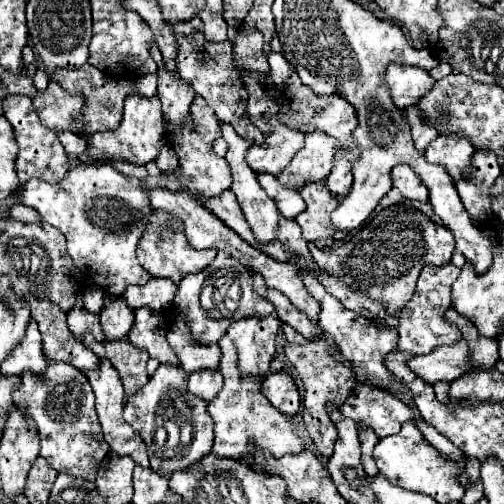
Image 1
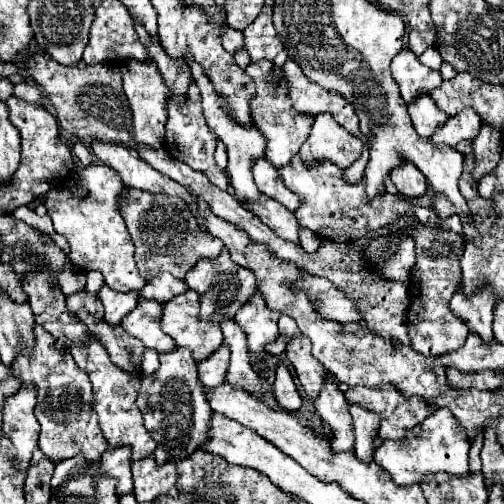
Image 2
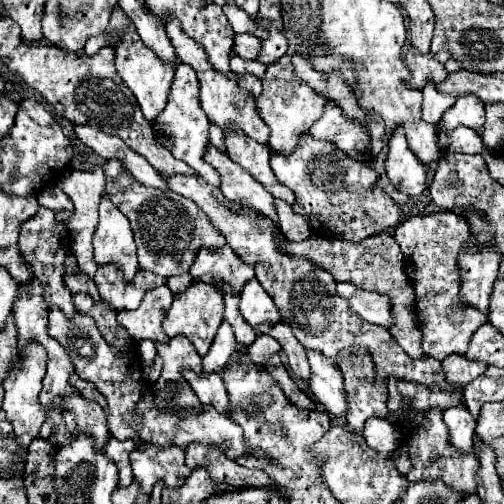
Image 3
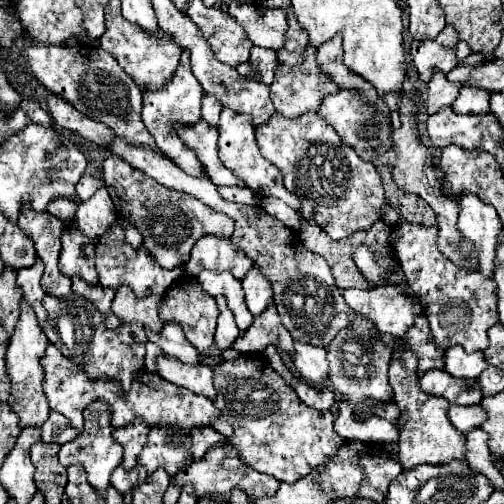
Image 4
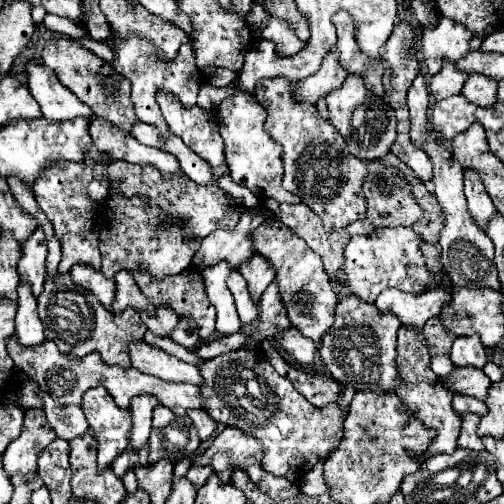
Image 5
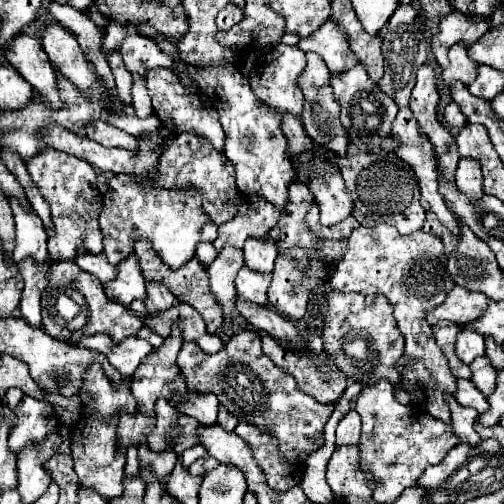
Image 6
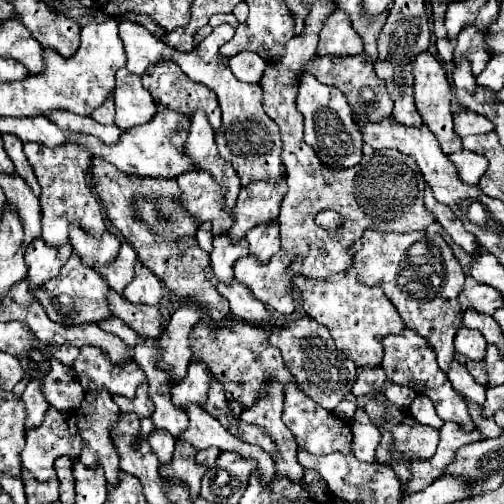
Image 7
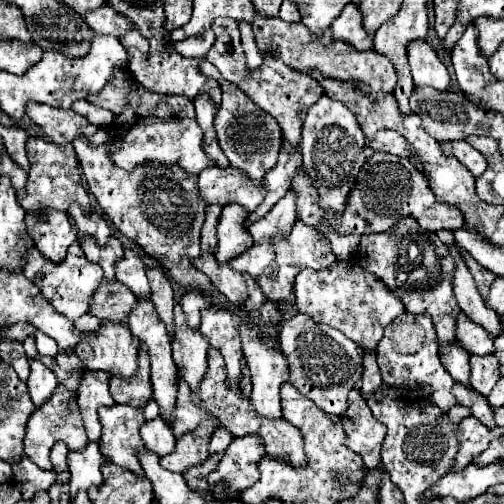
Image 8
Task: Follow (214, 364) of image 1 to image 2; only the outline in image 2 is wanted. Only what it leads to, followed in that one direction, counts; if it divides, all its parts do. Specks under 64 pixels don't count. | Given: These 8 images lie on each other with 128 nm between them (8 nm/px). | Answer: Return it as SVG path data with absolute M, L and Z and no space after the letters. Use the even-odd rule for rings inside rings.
M192 290L164 304L162 330L176 346L190 348L196 362L208 358L222 344L220 326L200 320L200 296Z

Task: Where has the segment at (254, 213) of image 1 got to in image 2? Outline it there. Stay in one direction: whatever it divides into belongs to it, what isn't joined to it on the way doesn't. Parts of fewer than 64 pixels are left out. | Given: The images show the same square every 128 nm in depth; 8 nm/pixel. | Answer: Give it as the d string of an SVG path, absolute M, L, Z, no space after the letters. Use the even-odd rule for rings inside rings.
M188 56L188 66L190 66L190 70L192 70L192 78L194 78L194 82L198 84L198 88L200 88L200 96L202 96L202 112L204 112L204 118L206 118L206 122L208 122L208 126L210 126L210 130L224 142L224 146L226 146L226 150L228 150L228 168L226 168L226 172L228 172L228 176L230 176L230 182L232 182L232 186L234 186L234 190L236 190L236 196L240 198L240 200L258 200L258 196L260 196L260 190L256 188L256 184L254 184L254 178L252 178L252 162L256 160L256 158L260 158L260 156L264 156L264 148L266 148L266 140L264 140L264 136L262 136L262 132L252 124L252 126L248 126L248 128L244 128L242 124L236 124L236 120L232 120L230 118L230 110L228 110L228 104L216 94L216 90L214 90L214 86L212 86L212 82L208 80L208 76L204 74L204 70L200 68L200 64L196 64L194 60L192 60L192 56Z

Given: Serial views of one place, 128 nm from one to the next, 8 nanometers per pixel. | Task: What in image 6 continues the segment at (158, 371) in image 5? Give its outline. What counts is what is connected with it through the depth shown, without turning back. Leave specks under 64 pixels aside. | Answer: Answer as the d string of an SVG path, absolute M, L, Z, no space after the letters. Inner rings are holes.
M84 336L84 340L80 340L80 346L104 354L122 376L132 376L140 362L152 352L152 346L136 336L130 336L120 344L112 344L108 336Z

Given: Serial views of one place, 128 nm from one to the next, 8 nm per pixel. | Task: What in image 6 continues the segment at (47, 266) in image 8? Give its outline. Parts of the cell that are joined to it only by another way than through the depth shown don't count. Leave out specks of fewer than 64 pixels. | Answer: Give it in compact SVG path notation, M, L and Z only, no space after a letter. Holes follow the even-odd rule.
M64 260L64 264L52 264L48 270L48 286L42 292L42 326L44 332L56 340L82 340L84 336L104 332L114 342L120 342L128 336L136 336L142 328L142 320L126 306L108 300L94 276L76 268L72 260Z

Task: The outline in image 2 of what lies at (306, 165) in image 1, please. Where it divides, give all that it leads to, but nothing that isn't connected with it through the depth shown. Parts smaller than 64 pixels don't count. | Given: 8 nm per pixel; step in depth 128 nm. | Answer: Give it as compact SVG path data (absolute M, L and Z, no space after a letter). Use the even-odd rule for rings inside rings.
M324 112L316 116L310 136L300 148L300 154L308 164L324 158L338 164L340 168L348 168L360 158L362 148L364 142L358 136L348 134L348 130L344 130L332 116L328 116L328 112Z

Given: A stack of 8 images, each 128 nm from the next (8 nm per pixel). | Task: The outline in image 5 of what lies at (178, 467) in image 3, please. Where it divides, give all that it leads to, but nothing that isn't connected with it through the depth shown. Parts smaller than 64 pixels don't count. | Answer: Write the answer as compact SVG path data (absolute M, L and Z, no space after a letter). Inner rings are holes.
M158 404L154 408L154 426L152 426L152 434L150 434L150 464L166 458L166 460L182 460L186 456L190 456L196 448L200 446L200 438L196 432L196 426L192 424L192 420L188 420L188 416L176 416L174 412L168 412L168 408L164 408L162 404Z

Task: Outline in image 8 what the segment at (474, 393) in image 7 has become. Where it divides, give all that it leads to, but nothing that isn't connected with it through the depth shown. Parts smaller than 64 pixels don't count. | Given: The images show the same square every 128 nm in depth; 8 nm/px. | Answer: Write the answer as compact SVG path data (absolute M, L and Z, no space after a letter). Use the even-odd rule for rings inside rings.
M446 344L446 346L440 346L440 360L456 382L468 386L470 352L464 352L464 348L460 348L458 344Z

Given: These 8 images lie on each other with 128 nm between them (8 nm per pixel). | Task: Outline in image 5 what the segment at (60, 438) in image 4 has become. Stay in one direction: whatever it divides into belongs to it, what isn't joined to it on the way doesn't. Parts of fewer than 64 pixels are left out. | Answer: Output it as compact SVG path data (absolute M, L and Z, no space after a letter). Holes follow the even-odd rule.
M38 390L38 396L42 398L42 408L58 438L72 440L88 430L86 416L78 404L56 404L44 390Z

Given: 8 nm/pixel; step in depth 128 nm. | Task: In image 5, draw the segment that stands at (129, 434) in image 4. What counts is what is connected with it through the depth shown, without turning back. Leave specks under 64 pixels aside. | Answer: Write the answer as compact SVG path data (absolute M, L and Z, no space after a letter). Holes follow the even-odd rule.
M134 396L130 404L134 428L132 428L132 438L130 444L134 448L140 448L142 444L148 442L150 428L152 428L152 410L156 408L156 398L154 396Z

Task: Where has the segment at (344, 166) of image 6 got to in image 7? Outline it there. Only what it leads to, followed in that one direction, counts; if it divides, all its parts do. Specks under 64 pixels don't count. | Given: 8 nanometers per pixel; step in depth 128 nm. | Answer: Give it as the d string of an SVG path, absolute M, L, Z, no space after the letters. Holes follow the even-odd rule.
M266 66L260 80L264 90L264 110L278 124L282 134L282 162L286 164L288 194L280 206L280 236L282 250L296 256L290 272L292 278L306 274L310 278L326 278L328 274L344 272L352 266L350 246L354 240L362 238L366 230L382 232L386 222L386 232L412 232L426 230L428 224L436 222L434 214L424 208L424 188L426 182L418 164L404 156L402 152L384 148L372 156L362 156L362 162L348 170L326 168L314 150L304 142L302 136L302 116L296 108L296 96L300 86L300 76L296 84L288 84L288 72L282 68ZM320 210L334 210L340 214L340 228L328 232L320 228L314 218Z

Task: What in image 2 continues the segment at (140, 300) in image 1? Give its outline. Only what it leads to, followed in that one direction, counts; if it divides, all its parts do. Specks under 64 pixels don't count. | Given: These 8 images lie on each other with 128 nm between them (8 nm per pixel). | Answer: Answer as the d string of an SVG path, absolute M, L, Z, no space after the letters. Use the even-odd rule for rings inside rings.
M160 272L160 276L154 276L152 280L146 282L146 286L140 290L140 296L148 300L158 300L164 304L174 296L184 294L186 290L188 290L188 284L184 280L178 280L168 272Z

